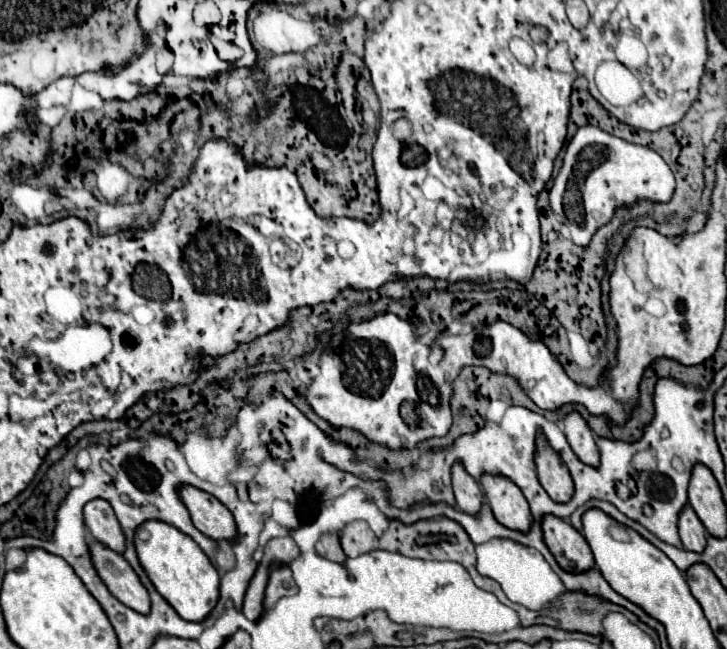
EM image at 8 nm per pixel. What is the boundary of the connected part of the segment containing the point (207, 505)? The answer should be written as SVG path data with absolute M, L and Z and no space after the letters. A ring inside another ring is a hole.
M183 484L179 488L179 498L189 510L193 524L213 540L233 540L237 534L235 520L231 512L211 494Z

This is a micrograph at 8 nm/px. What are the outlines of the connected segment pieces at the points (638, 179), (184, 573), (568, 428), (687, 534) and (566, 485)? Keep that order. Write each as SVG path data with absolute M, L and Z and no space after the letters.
M583 126L567 144L563 166L549 190L549 204L563 218L571 240L587 246L595 230L611 220L615 208L627 202L649 198L653 202L669 202L675 190L675 178L665 160L651 148L631 144L623 138L607 134L597 126Z
M147 520L135 532L135 548L139 562L153 586L181 618L201 622L215 608L219 600L219 574L191 536L167 522Z
M569 412L561 420L561 428L569 440L569 446L579 456L579 460L589 466L597 466L599 464L599 450L595 444L595 436L593 436L591 428L587 426L587 422L581 418L581 414Z
M685 504L679 514L679 536L683 542L683 548L693 552L703 552L707 542L707 532L691 504Z
M537 434L535 444L535 464L541 486L555 502L567 502L573 496L573 480L565 462L551 448L543 434Z

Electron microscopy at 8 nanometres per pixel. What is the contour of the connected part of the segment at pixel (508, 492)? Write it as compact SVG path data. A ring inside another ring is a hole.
M483 474L479 484L485 492L485 498L495 514L495 518L513 530L527 532L531 526L531 512L523 492L505 476Z

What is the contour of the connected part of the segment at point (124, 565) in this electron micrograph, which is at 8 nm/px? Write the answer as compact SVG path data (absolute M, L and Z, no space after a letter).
M89 542L89 552L93 566L99 578L105 582L107 590L125 606L147 614L149 612L149 594L141 584L139 576L131 570L129 562L115 550L103 546L101 542Z

